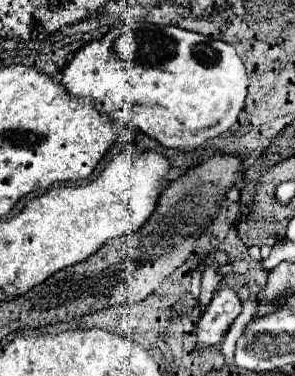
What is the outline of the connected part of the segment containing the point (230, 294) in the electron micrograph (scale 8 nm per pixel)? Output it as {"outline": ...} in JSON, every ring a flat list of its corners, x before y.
{"outline":[[221,282,213,294,211,304,203,310,203,316,197,326,197,342,201,348,215,346,223,340,233,320,241,314,241,300,233,290,233,284]]}

